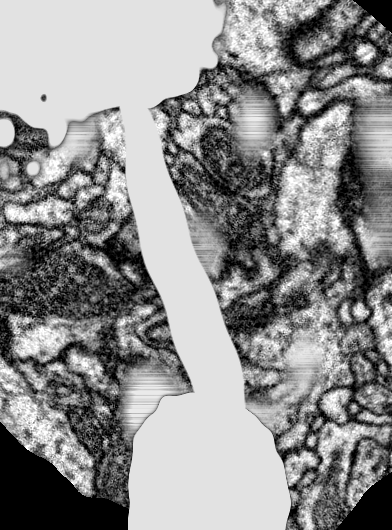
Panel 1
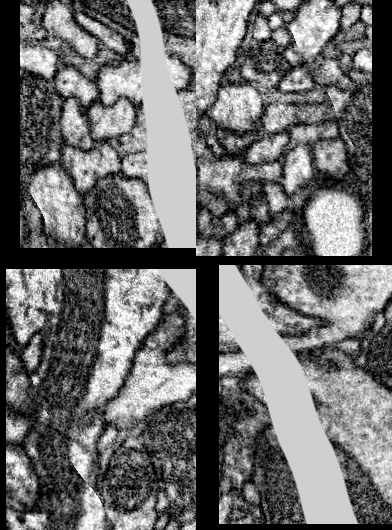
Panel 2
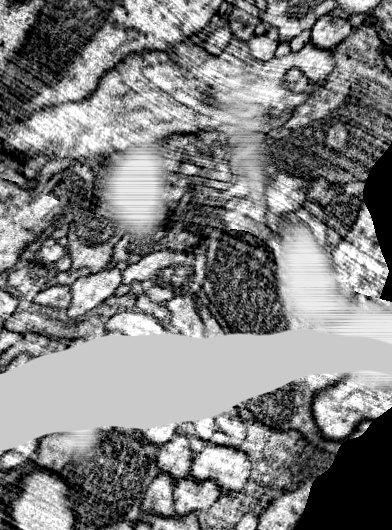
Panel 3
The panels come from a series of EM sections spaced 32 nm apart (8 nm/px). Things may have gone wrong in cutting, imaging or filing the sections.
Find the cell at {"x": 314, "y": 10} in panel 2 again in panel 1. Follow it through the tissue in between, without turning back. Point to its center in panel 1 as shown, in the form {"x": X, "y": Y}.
{"x": 118, "y": 134}

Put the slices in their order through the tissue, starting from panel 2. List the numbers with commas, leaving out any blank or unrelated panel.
2, 3, 1

